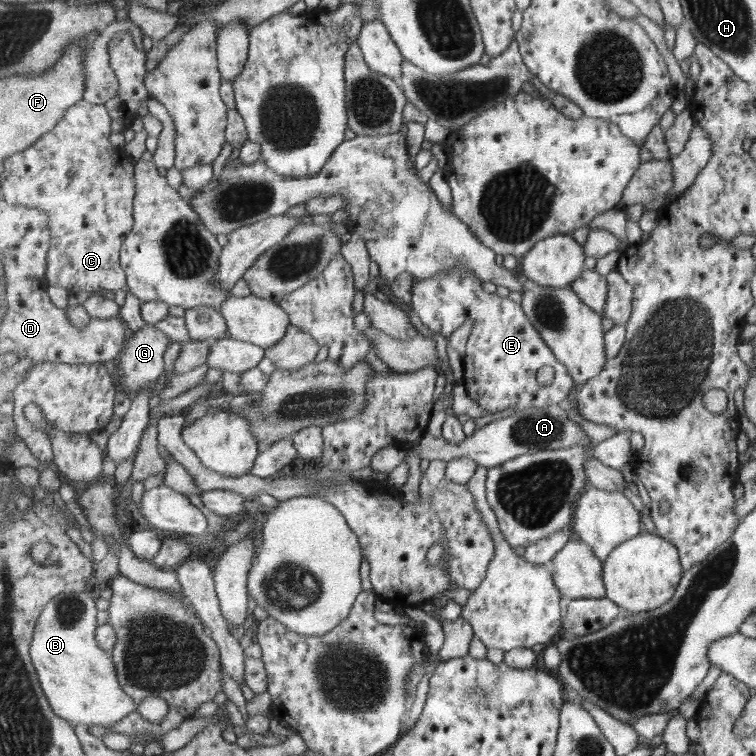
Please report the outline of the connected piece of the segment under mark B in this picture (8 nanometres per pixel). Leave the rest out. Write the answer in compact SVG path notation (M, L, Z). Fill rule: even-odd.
M89 590L80 593L63 593L46 604L38 620L30 648L38 677L50 706L57 716L76 726L113 728L125 716L138 711L138 702L127 695L120 683L111 651L103 650L98 643L97 606Z

